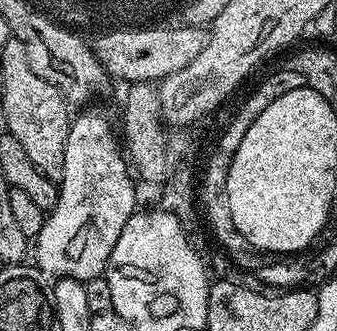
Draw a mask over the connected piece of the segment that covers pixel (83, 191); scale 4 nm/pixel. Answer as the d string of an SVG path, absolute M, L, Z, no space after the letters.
M83 113L71 121L71 130L65 143L65 171L63 180L58 182L59 198L46 214L41 231L33 241L33 257L39 260L38 268L44 274L55 279L68 277L84 283L94 277L104 276L109 255L113 255L113 247L117 247L117 238L121 236L121 227L125 227L137 209L135 185L131 182L130 172L128 158L120 142L119 145L115 142L110 123L101 114Z

